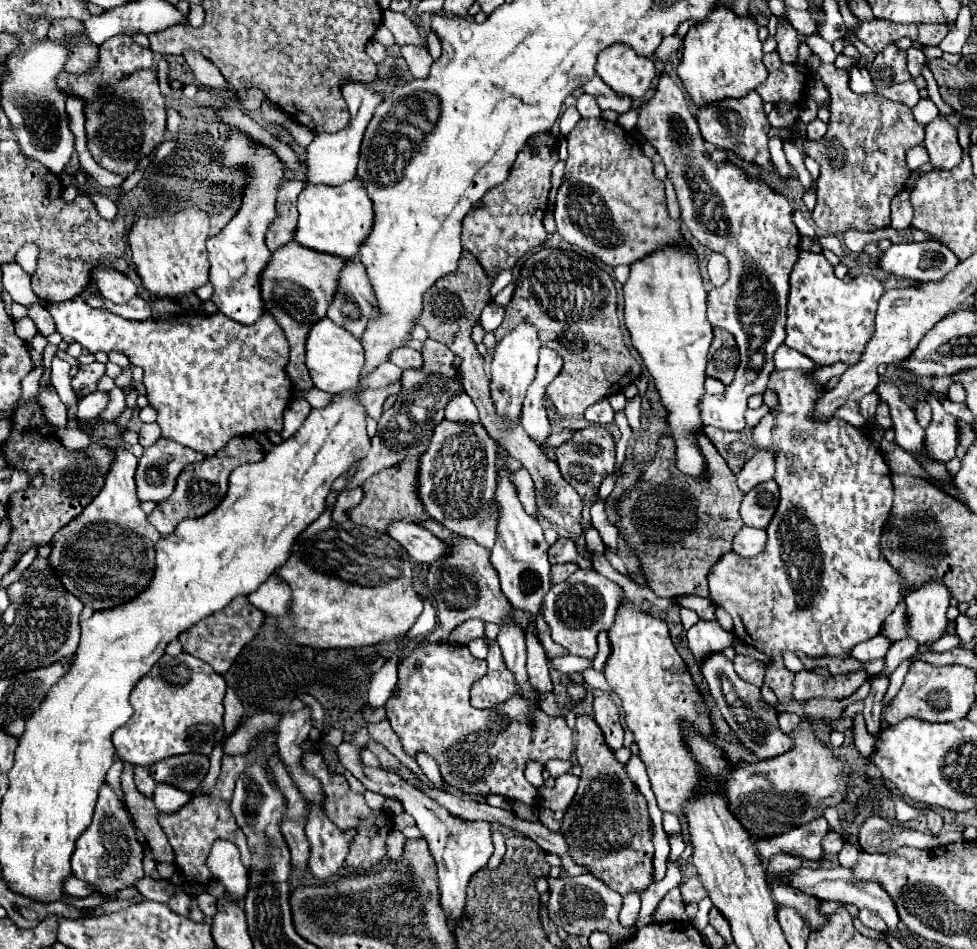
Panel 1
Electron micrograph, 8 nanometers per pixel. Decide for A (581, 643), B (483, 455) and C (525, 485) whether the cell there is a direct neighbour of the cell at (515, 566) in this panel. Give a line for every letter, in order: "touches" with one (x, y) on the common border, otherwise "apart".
A: touches (544, 597)
B: touches (496, 502)
C: touches (519, 498)

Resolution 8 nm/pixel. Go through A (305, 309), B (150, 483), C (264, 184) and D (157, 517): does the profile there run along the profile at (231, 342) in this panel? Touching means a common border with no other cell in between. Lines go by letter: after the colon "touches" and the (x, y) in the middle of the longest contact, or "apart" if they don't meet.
A: touches (288, 346)
B: touches (184, 445)
C: touches (238, 321)
D: touches (227, 443)

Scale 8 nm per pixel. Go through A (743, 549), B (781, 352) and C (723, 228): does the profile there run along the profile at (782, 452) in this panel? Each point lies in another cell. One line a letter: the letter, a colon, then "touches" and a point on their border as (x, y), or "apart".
A: touches (754, 555)
B: touches (794, 370)
C: touches (769, 378)

